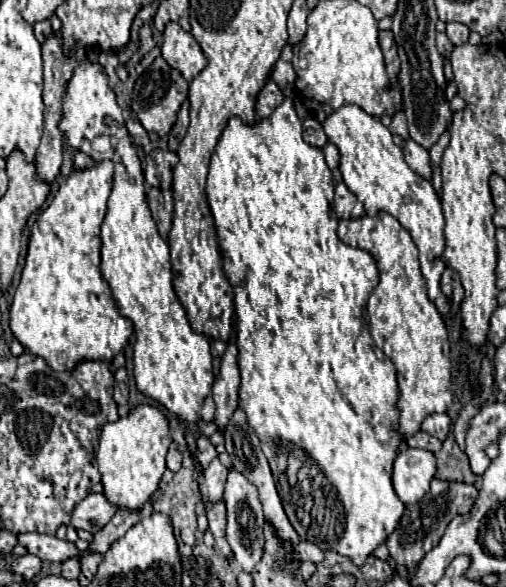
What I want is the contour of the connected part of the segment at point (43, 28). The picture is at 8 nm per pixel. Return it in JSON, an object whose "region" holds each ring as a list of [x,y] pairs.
{"region":[[[49,20],[37,22],[34,26],[34,35],[36,39],[42,44],[46,40],[46,37],[51,34],[52,26]]]}

